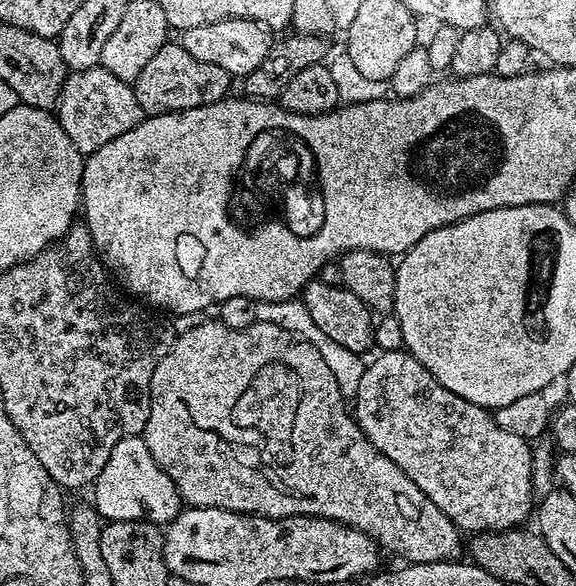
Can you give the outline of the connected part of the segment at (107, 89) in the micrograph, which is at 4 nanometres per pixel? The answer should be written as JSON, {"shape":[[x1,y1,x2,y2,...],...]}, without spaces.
{"shape":[[99,65,67,74,58,98,56,118,64,133,68,133,68,141,85,157,108,145,108,141,116,141,128,129,136,129,143,121,144,112,139,92]]}

